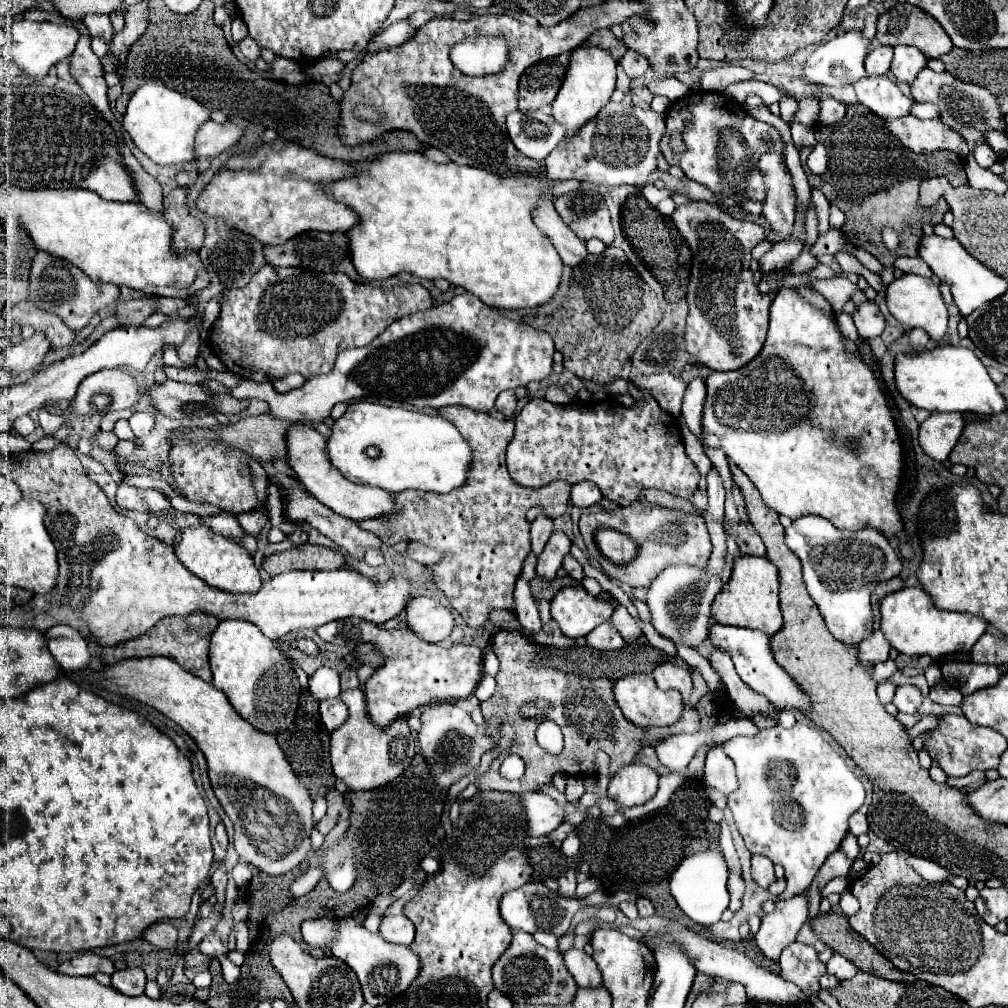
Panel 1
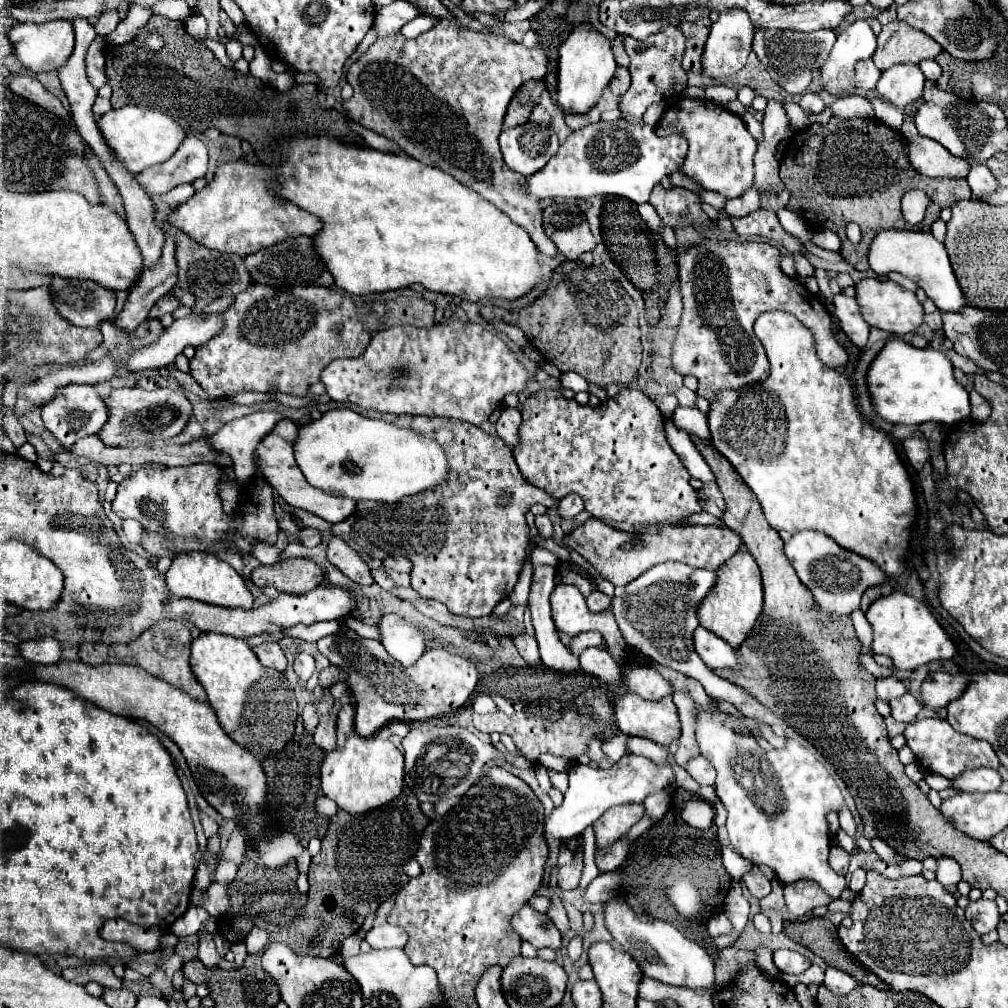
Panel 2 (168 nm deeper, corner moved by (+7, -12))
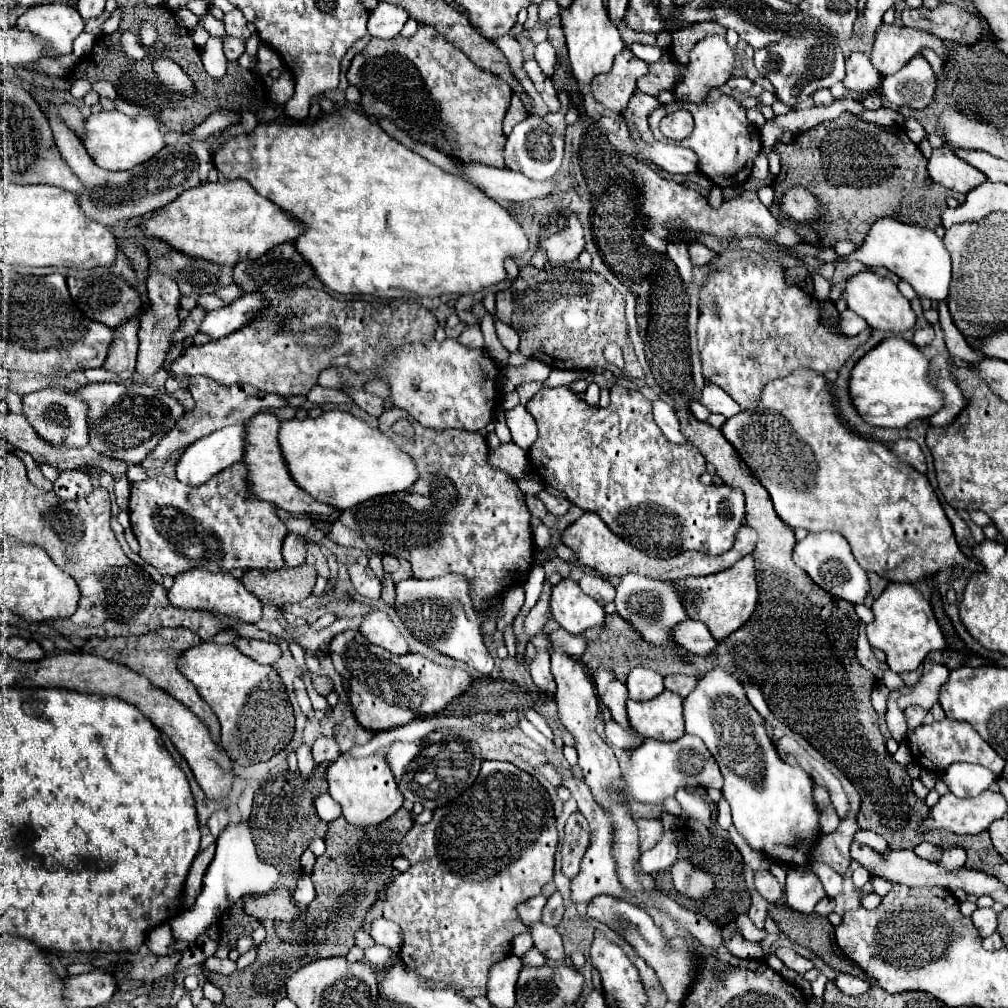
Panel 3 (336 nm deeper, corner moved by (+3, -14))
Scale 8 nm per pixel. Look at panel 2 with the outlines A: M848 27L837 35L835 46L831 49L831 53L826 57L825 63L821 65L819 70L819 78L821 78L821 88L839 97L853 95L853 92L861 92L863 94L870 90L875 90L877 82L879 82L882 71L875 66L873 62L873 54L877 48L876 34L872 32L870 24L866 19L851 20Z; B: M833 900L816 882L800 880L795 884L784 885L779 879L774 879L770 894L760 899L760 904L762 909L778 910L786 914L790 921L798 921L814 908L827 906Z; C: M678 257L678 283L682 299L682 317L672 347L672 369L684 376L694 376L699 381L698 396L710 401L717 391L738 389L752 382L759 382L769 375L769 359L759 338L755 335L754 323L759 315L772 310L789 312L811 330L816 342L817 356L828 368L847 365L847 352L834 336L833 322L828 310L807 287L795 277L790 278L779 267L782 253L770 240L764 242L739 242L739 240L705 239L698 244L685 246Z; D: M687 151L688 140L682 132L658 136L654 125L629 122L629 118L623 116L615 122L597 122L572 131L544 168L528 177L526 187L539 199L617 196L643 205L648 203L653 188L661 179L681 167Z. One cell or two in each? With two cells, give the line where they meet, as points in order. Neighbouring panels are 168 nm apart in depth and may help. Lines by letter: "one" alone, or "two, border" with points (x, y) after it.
A: two, border (871, 59), (862, 59), (854, 66), (855, 86), (859, 91)
B: two, border (784, 885), (783, 900), (786, 913)
C: one
D: one

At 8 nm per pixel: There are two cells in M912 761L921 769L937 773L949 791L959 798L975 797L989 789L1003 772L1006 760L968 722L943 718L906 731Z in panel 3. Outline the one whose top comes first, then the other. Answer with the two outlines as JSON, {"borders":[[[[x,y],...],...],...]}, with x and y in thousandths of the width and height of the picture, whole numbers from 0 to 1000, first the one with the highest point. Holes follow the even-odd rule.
{"borders":[[[[936,712],[933,715],[916,718],[905,724],[899,725],[899,737],[902,741],[905,755],[912,758],[914,763],[930,767],[939,765],[939,761],[946,759],[948,756],[964,757],[977,760],[985,768],[991,771],[995,766],[998,754],[993,752],[992,748],[969,727],[969,724],[960,716]]],[[[948,756],[932,769],[941,785],[951,792],[967,791],[981,783],[989,772],[971,758]]]]}

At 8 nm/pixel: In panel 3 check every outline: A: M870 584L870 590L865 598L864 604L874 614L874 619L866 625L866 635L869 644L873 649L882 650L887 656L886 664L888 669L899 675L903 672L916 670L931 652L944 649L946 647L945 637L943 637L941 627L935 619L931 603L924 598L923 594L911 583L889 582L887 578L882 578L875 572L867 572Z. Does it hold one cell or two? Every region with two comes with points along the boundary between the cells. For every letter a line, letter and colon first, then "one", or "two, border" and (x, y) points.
A: two, border (889, 582), (872, 602), (871, 607)

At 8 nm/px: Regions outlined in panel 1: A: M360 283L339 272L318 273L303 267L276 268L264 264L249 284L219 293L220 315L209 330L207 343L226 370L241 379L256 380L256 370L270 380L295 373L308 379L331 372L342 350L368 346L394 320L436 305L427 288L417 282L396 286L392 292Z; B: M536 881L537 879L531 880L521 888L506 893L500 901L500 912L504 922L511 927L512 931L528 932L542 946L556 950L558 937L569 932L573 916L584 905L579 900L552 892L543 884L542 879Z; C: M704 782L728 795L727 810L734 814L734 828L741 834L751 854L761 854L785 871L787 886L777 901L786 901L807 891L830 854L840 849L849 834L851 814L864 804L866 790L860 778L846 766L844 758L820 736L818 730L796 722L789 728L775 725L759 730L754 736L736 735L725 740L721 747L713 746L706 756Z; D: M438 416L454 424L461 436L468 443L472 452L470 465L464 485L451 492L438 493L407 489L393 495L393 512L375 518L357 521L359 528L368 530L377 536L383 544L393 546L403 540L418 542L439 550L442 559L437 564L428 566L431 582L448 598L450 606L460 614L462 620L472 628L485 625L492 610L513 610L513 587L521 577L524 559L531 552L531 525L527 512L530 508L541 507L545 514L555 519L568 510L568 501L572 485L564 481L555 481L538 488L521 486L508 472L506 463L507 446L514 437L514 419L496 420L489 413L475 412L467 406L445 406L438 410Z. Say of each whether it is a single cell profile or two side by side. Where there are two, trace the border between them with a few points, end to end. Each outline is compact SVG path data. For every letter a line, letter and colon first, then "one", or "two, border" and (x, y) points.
A: one
B: two, border (533, 935), (538, 929), (542, 929), (553, 933), (557, 937)
C: two, border (721, 746), (721, 749), (731, 759), (734, 774), (737, 778), (737, 787), (728, 795)
D: one

